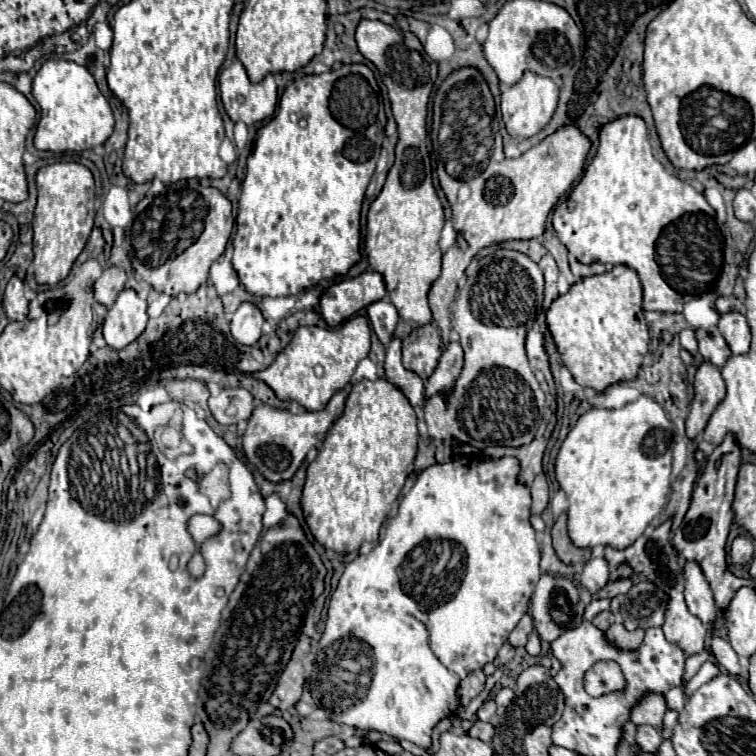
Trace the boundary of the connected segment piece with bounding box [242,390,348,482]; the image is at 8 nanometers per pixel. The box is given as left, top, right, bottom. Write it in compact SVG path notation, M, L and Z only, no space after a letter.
M338 390L328 406L320 412L302 412L292 414L288 410L278 410L270 404L258 404L248 420L248 428L242 436L242 450L248 458L248 462L262 472L262 476L270 482L284 482L294 476L294 472L300 468L302 460L306 458L308 450L314 448L318 442L322 442L328 428L334 420L340 418L344 412L346 402L346 390Z

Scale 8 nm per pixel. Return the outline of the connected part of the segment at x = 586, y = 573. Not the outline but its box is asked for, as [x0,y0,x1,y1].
[582,558,608,594]

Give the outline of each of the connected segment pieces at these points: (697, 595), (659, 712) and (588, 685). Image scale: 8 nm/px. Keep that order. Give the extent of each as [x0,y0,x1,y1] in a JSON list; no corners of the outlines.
[[684,562,718,624],[630,694,666,728],[584,660,626,698]]

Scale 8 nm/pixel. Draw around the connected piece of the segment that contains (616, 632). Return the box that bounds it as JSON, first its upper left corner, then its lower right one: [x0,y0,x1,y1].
[606,620,644,650]

